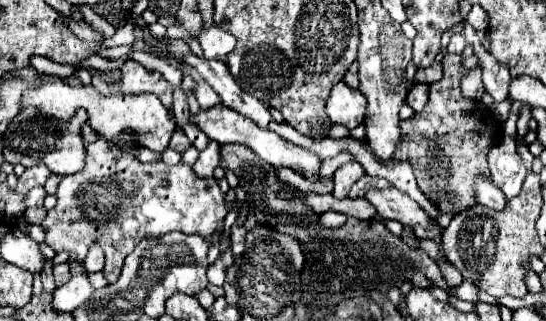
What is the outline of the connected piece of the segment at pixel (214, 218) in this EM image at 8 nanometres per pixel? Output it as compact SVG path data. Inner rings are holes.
M97 140L87 144L89 160L85 170L65 176L57 190L57 206L49 210L41 228L47 238L45 244L55 252L75 254L77 260L85 260L85 254L93 242L105 252L105 278L109 284L119 280L125 256L143 240L159 234L179 230L183 234L199 234L209 244L215 234L221 240L221 254L227 250L223 236L223 220L231 210L239 210L237 224L247 220L247 204L229 202L221 192L215 178L199 178L187 164L167 166L163 162L143 164L135 156L119 150L115 142ZM129 206L129 220L121 222L123 208Z

